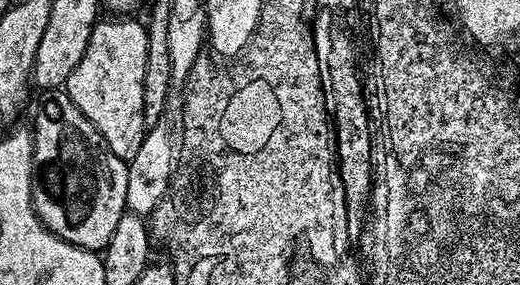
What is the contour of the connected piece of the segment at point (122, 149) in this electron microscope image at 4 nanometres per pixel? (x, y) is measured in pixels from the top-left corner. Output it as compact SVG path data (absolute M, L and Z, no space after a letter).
M105 17L93 26L91 41L87 41L87 53L83 53L83 61L75 65L71 77L64 85L71 101L95 125L97 132L107 141L111 153L126 161L139 153L139 145L143 145L146 133L143 117L143 69L147 65L147 27L144 22L136 23L133 17Z

